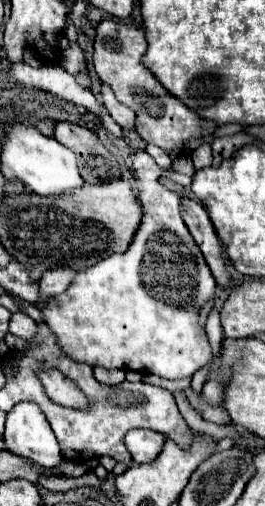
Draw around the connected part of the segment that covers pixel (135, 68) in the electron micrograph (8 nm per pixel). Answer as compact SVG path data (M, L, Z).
M104 18L96 26L92 62L94 62L96 74L100 76L102 82L106 82L114 90L114 96L118 98L118 102L134 110L136 132L142 136L142 140L148 144L160 146L166 152L172 152L176 146L182 146L184 142L200 134L202 120L198 118L198 114L190 112L190 108L186 108L178 98L168 94L158 80L154 80L152 72L142 64L146 46L148 44L140 28Z

